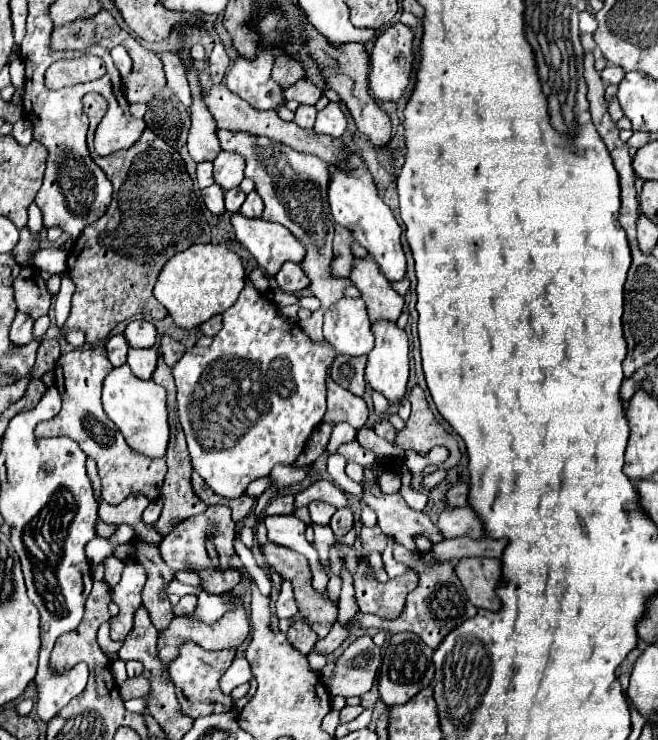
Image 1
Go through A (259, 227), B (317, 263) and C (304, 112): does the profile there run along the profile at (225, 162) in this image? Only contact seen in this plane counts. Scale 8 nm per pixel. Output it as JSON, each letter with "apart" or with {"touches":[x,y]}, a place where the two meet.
{"A":"apart","B":{"touches":[238,154]},"C":"apart"}

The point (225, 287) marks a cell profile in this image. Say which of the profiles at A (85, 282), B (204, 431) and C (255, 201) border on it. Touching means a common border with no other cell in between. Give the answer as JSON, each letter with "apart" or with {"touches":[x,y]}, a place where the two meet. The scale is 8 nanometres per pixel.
{"A":{"touches":[162,269]},"B":{"touches":[237,298]},"C":"apart"}

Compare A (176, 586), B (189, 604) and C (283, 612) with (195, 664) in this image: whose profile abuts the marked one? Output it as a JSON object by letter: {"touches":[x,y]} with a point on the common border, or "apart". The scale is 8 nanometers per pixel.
{"A":"apart","B":"apart","C":"apart"}

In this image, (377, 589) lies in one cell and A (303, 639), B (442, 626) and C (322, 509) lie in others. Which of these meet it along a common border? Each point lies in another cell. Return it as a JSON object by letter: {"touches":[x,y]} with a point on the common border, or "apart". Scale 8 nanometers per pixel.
{"A":"apart","B":{"touches":[405,601]},"C":"apart"}

